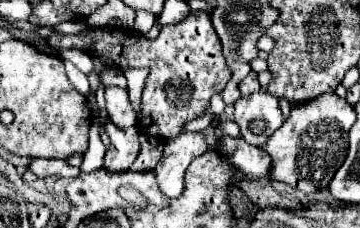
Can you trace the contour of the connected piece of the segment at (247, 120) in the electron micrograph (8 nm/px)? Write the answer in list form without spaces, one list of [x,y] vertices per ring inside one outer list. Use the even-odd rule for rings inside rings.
[[[255,92],[249,96],[241,96],[233,108],[241,138],[253,146],[267,144],[273,132],[283,124],[279,100],[271,94]]]

